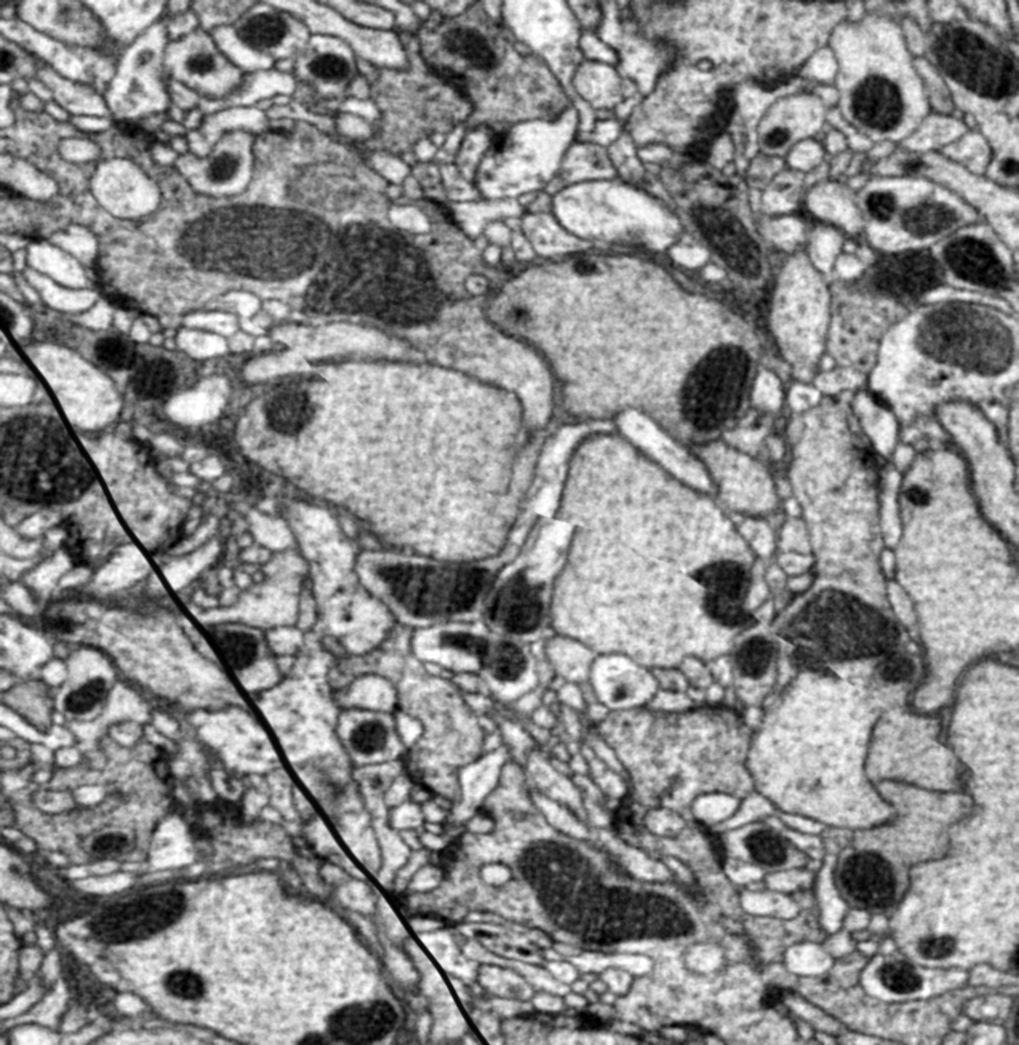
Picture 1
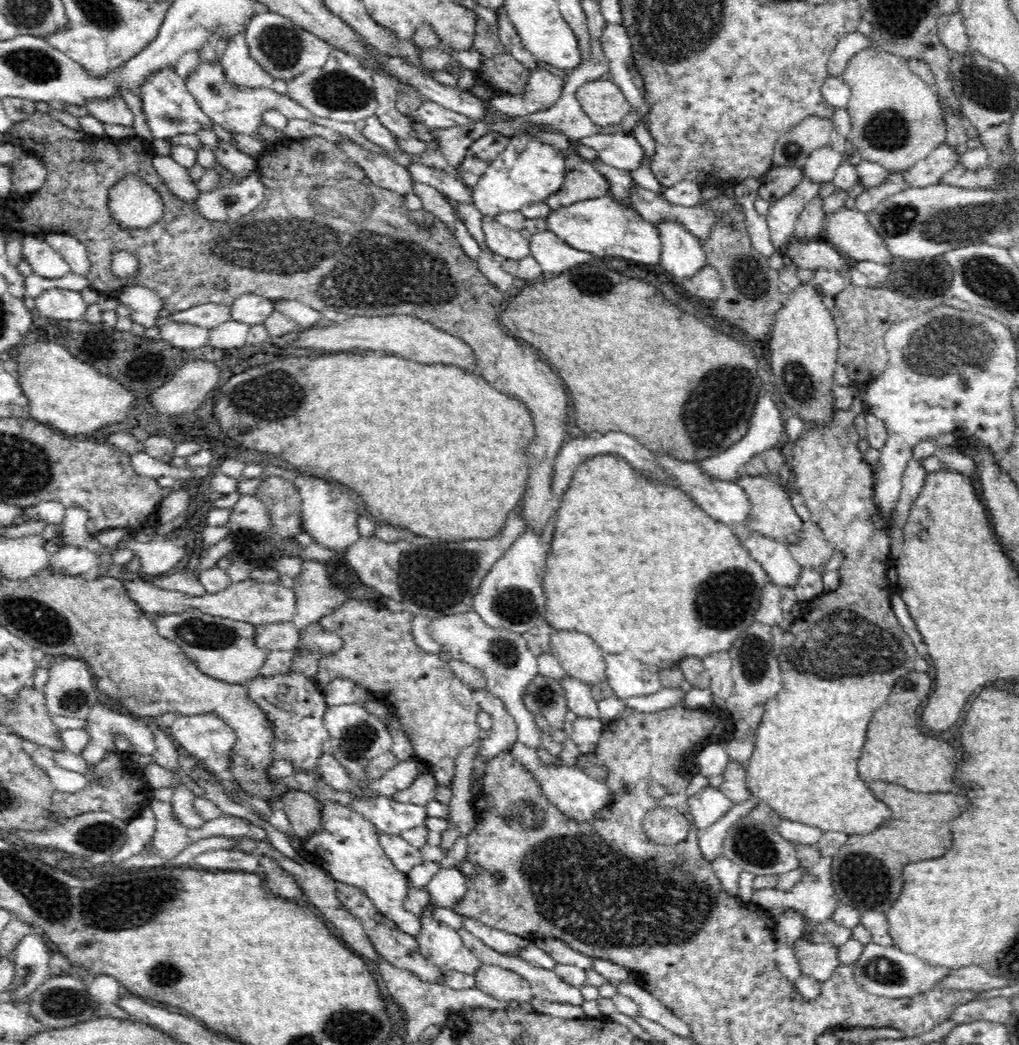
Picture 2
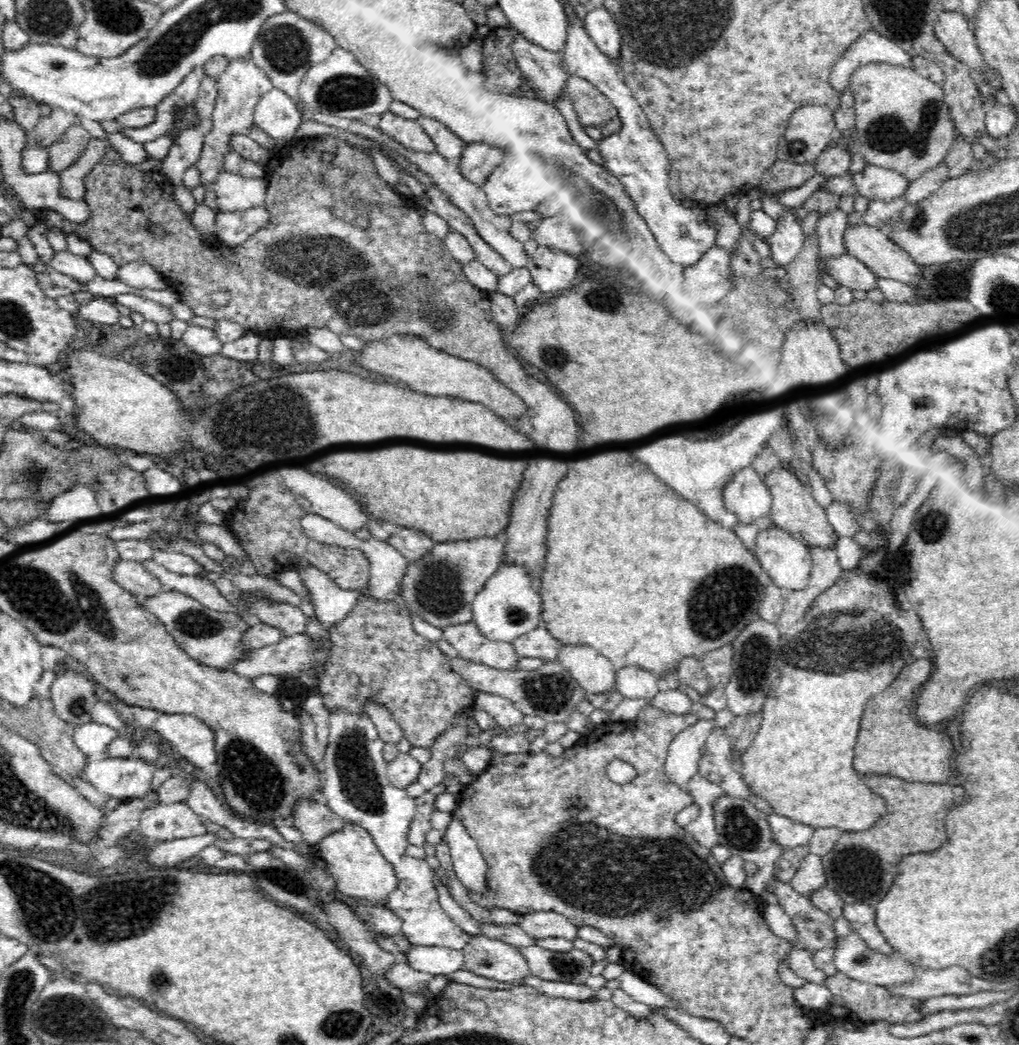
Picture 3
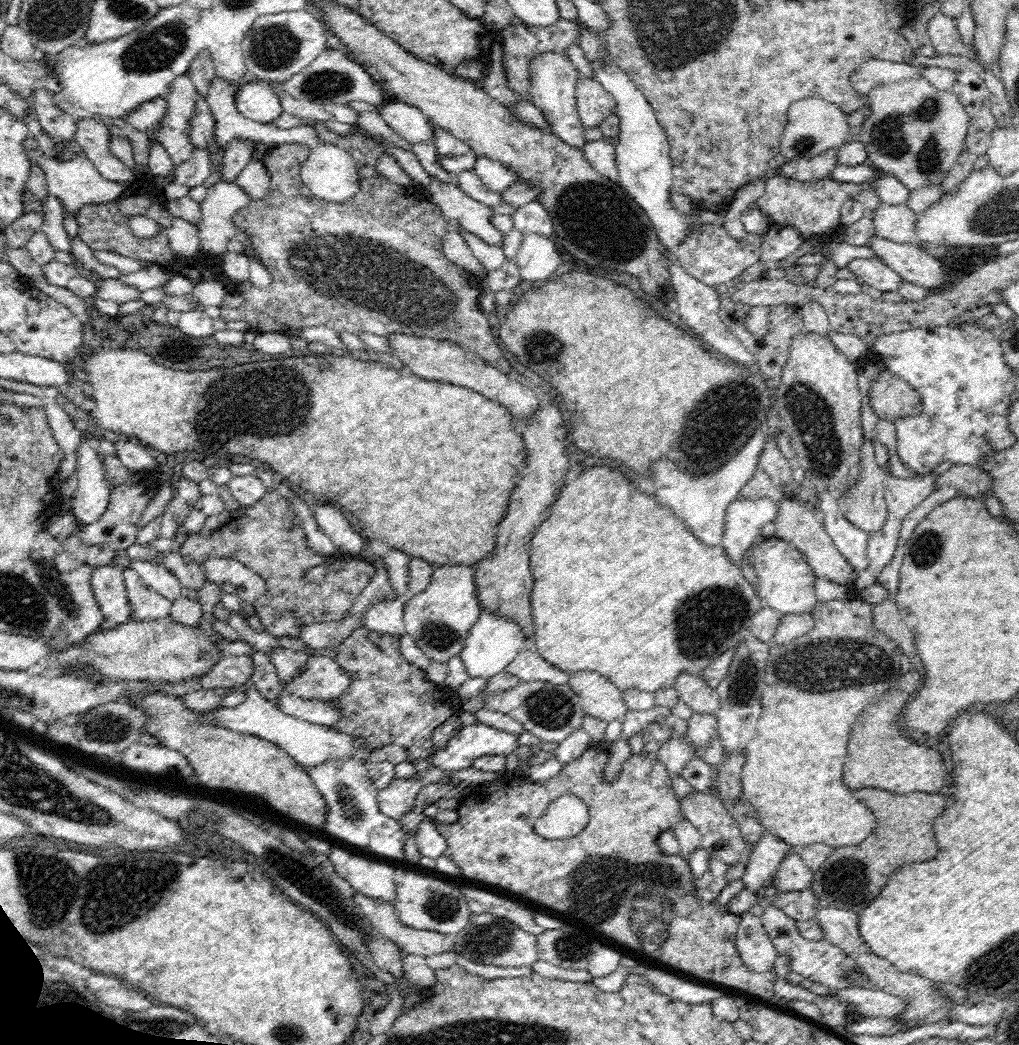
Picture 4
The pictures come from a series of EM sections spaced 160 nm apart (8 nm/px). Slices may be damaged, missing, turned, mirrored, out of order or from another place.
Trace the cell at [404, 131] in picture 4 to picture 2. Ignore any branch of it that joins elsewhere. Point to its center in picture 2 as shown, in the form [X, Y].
[453, 142]

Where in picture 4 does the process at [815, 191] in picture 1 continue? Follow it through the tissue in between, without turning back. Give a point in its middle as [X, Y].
[911, 263]

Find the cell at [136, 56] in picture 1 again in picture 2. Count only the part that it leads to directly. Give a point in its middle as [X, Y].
[168, 105]

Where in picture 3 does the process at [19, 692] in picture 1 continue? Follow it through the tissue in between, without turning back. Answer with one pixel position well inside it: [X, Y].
[39, 723]

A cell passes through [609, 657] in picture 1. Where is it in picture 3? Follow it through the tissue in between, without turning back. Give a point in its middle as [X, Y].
[632, 683]

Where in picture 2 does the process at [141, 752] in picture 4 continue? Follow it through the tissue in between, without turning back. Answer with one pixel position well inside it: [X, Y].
[208, 737]

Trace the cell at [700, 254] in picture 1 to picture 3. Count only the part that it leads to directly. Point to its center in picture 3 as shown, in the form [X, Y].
[636, 155]

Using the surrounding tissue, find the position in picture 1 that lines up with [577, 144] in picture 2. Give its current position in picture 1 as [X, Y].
[567, 129]

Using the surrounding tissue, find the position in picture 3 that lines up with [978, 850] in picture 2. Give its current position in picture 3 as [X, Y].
[975, 843]

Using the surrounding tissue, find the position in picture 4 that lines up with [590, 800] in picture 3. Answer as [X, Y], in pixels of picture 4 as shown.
[580, 815]

